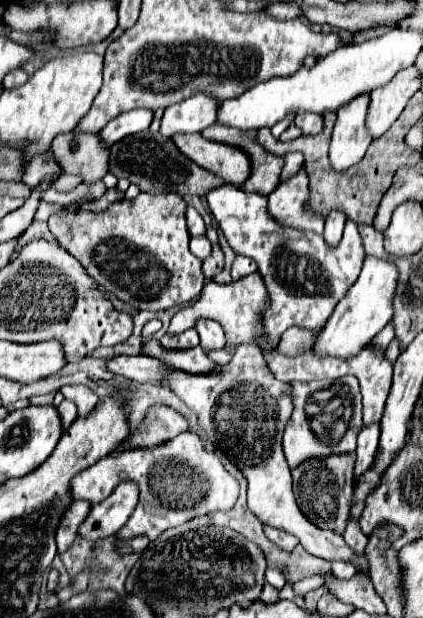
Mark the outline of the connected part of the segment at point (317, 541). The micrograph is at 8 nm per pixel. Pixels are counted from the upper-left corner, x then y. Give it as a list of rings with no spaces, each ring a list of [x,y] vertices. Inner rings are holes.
[[[242,344],[232,354],[230,362],[214,364],[214,372],[202,376],[188,374],[178,368],[168,370],[164,368],[162,360],[142,354],[114,356],[108,360],[108,368],[140,384],[168,384],[172,392],[196,412],[198,424],[206,432],[208,440],[222,450],[248,480],[248,508],[260,518],[262,524],[288,530],[314,556],[322,556],[326,560],[350,560],[358,566],[358,570],[368,570],[364,554],[354,554],[340,534],[310,524],[310,520],[306,520],[296,506],[290,468],[282,452],[282,432],[294,408],[290,396],[292,388],[288,382],[276,380],[264,360],[266,358],[260,346]]]

